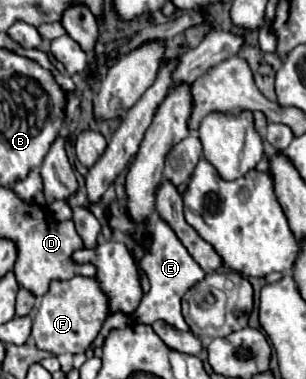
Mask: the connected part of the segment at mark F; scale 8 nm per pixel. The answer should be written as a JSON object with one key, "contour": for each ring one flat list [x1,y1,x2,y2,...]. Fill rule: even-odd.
{"contour":[[73,277,69,281,53,281,47,295,43,295,31,327,31,339,35,341,37,349,49,351,53,355,65,353,85,353,91,343,97,339,103,321,109,315,107,299,97,283,91,277]]}

